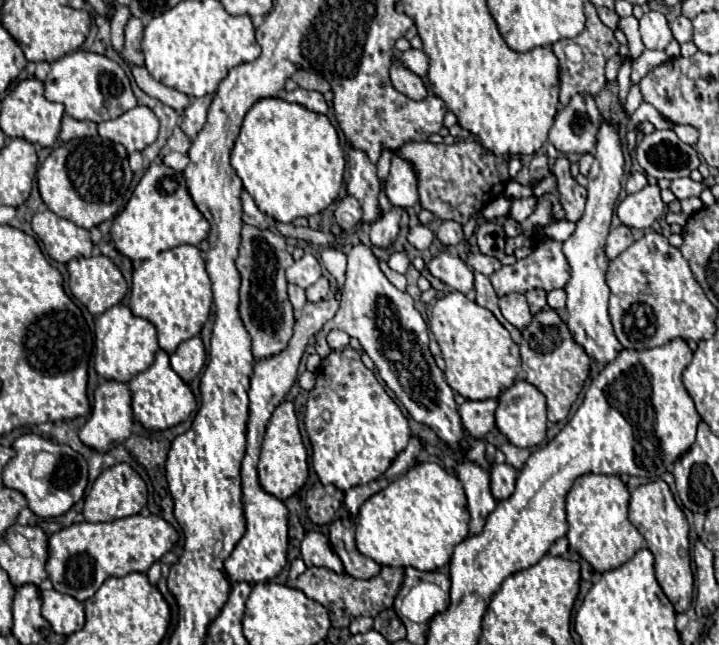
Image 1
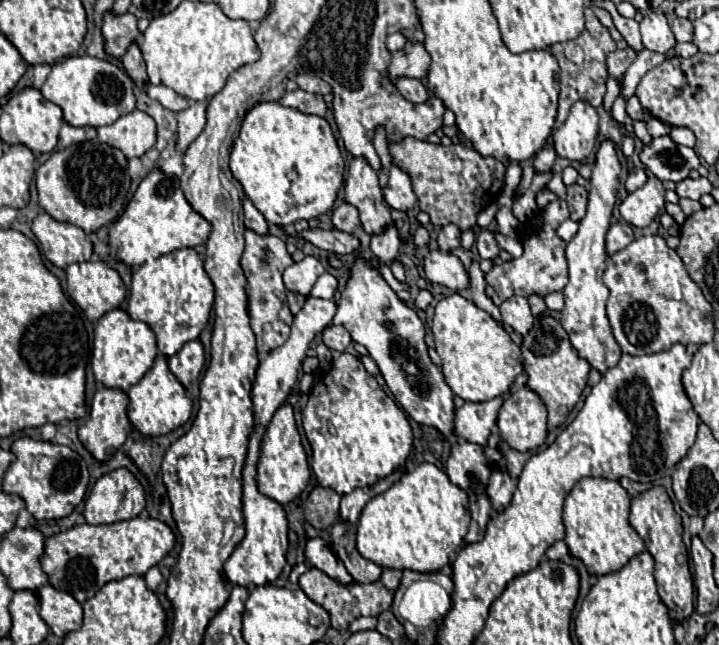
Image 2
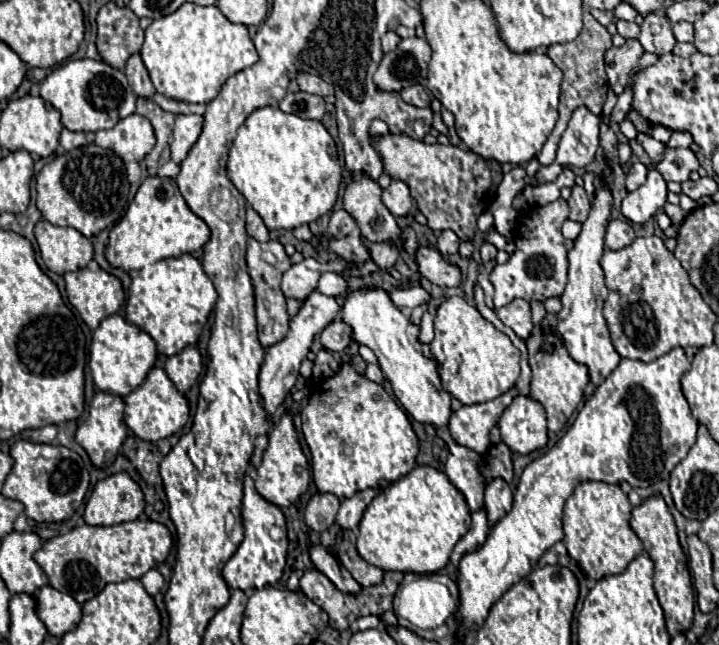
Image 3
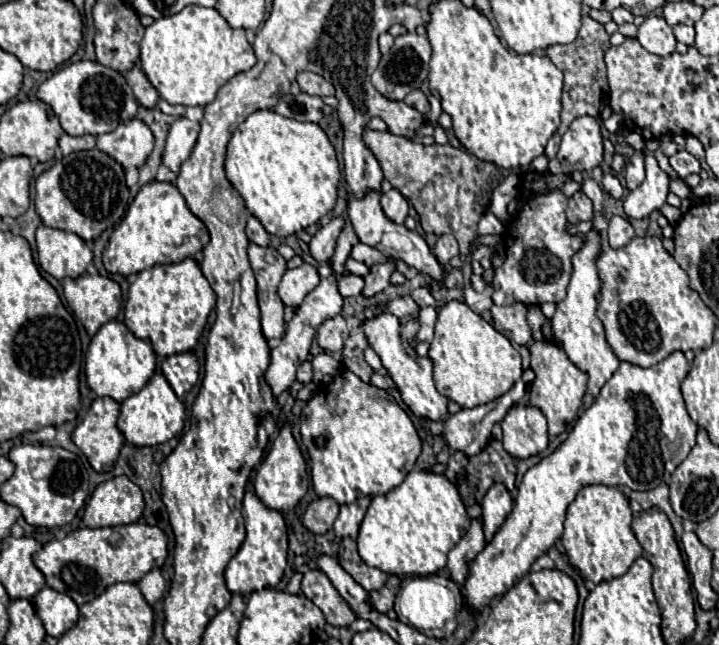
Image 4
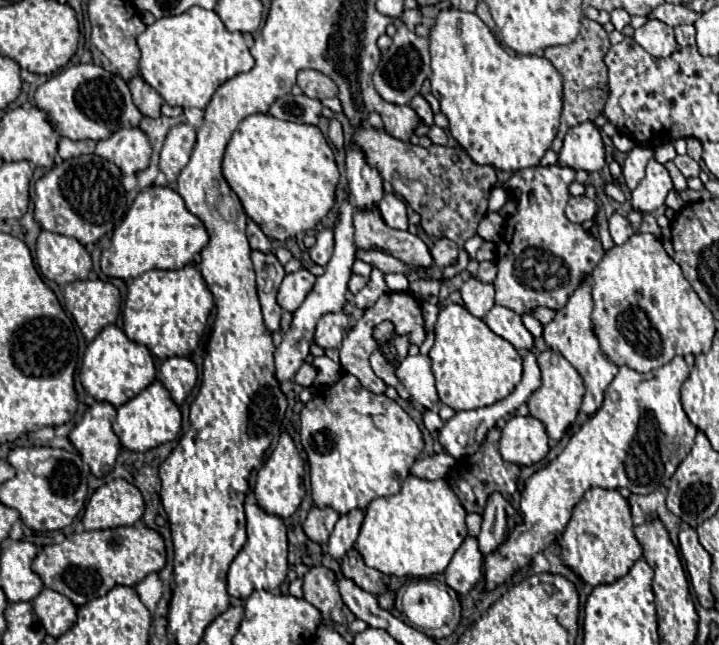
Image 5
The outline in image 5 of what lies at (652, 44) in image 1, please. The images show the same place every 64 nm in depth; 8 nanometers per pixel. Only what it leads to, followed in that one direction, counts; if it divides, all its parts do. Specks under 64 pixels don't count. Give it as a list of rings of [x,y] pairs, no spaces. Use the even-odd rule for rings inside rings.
[[[648,20],[642,28],[634,32],[634,40],[648,54],[658,58],[668,58],[674,50],[678,50],[678,44],[674,40],[674,30],[660,20]]]

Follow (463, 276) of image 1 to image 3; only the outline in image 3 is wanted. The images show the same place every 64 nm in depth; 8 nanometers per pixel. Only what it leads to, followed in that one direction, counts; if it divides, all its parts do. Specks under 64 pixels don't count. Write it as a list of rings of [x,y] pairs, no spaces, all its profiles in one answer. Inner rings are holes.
[[[418,246],[414,254],[420,274],[438,286],[460,286],[460,270],[448,264],[438,250],[428,246]]]

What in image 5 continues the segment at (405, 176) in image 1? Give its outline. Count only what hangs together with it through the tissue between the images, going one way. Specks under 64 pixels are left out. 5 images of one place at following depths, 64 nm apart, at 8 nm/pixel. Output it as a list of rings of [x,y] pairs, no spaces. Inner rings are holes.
[[[384,194],[384,198],[378,204],[380,216],[386,222],[386,226],[394,230],[408,230],[408,215],[406,203],[400,200],[396,194]]]

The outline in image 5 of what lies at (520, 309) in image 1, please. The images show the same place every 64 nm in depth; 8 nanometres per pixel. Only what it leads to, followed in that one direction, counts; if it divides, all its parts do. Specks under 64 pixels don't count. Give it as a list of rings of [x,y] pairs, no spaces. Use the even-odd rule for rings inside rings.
[[[494,306],[486,318],[484,318],[486,326],[498,334],[500,338],[508,340],[518,352],[524,352],[524,350],[532,350],[534,346],[534,338],[532,334],[524,328],[520,316],[504,306]]]

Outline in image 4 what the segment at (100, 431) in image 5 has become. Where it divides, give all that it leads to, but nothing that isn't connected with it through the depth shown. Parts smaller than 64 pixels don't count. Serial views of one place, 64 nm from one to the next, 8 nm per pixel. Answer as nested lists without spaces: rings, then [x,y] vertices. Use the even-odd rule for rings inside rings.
[[[96,398],[86,418],[72,432],[72,442],[88,458],[96,472],[104,472],[116,462],[124,436],[116,428],[120,404],[108,398]]]

